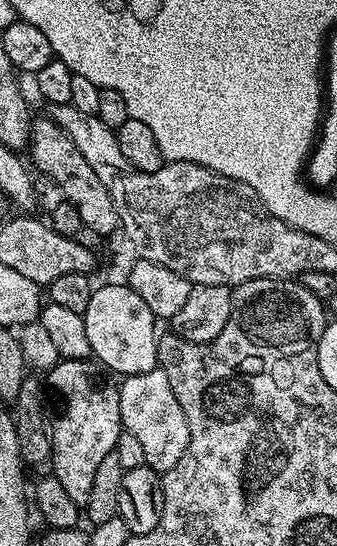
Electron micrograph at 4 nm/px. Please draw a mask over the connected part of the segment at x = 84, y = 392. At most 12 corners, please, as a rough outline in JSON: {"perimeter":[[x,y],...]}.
{"perimeter":[[61,359],[50,472],[87,505],[122,431],[120,389],[91,359]]}

